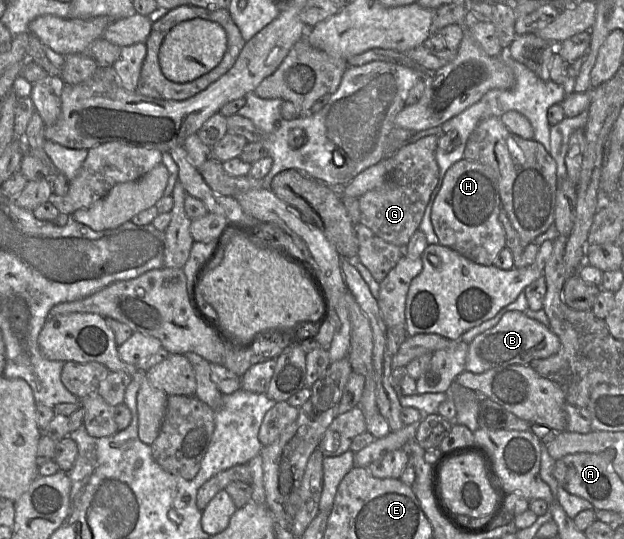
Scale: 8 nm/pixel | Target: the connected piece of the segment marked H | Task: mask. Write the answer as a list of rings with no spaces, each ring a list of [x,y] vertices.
[[[467,159],[455,162],[447,170],[431,209],[431,222],[439,244],[453,249],[474,263],[492,265],[498,253],[506,247],[505,231],[499,220],[500,209],[499,189],[493,170]]]

